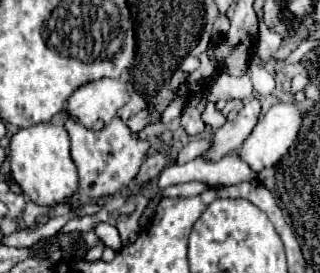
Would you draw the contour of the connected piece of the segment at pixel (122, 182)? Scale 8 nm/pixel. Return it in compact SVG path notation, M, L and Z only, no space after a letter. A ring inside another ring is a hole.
M65 111L61 113L61 117L63 117L63 125L71 137L71 159L79 173L79 189L91 199L101 199L105 195L113 195L113 193L127 189L127 185L131 185L133 177L137 175L137 171L145 159L149 143L137 139L135 133L131 133L119 117L115 117L101 131L85 129L85 125L81 125L77 119L69 117Z

